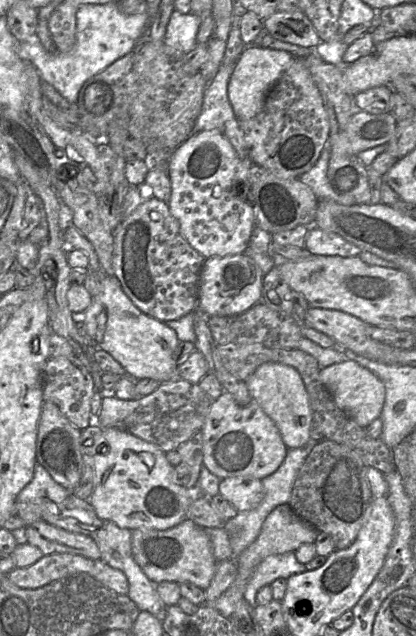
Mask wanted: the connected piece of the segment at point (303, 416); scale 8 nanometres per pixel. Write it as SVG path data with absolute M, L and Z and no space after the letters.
M266 362L245 382L252 399L276 424L288 449L302 448L311 441L312 411L304 383L296 369L281 363Z

